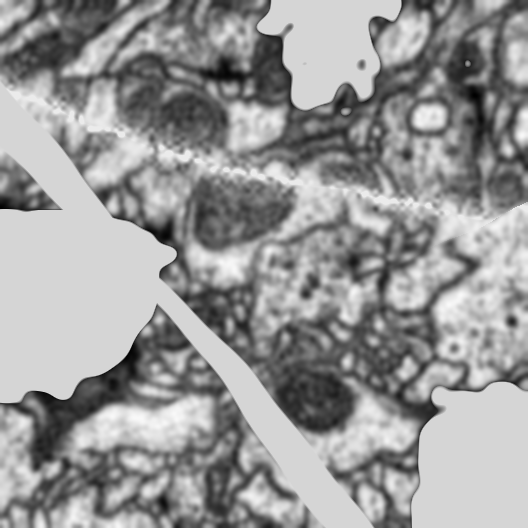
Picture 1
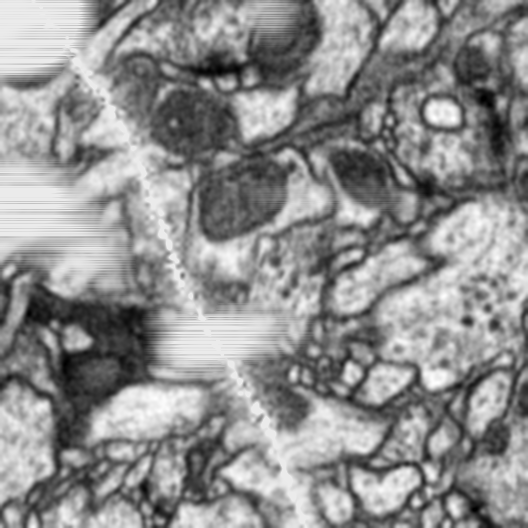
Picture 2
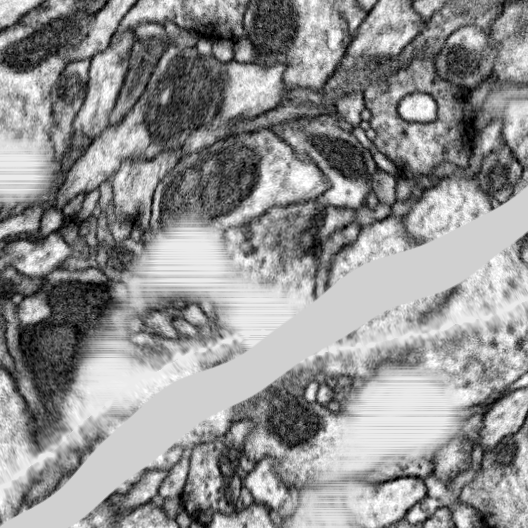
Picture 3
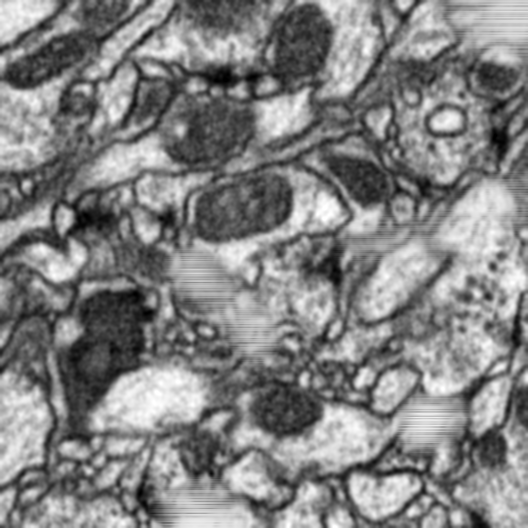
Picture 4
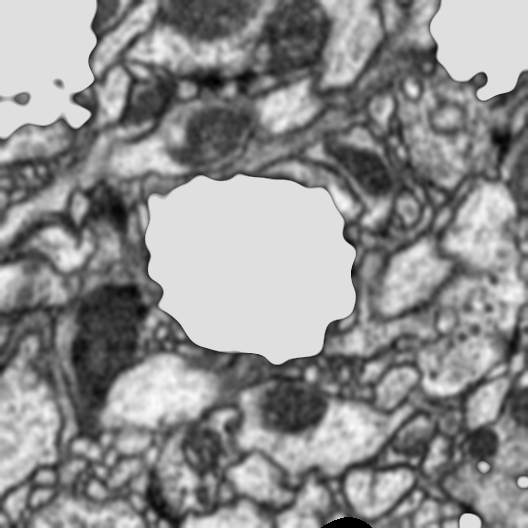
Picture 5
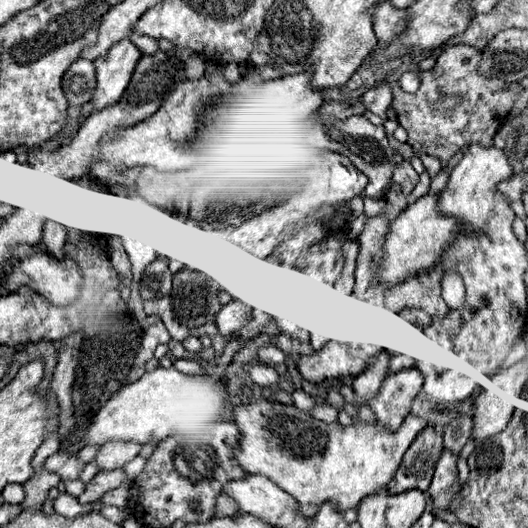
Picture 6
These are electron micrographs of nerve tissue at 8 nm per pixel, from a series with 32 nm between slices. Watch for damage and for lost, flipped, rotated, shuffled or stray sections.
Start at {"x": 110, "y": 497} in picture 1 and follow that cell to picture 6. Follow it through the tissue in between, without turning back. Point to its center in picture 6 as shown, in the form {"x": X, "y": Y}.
{"x": 107, "y": 480}

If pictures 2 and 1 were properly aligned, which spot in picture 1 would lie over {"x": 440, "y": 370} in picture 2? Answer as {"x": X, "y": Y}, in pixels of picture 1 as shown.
{"x": 486, "y": 369}

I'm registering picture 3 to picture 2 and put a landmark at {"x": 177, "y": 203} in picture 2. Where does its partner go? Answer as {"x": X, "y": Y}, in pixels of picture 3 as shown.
{"x": 143, "y": 203}

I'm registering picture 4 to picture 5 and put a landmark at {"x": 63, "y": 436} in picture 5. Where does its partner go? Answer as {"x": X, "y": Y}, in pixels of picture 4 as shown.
{"x": 54, "y": 437}

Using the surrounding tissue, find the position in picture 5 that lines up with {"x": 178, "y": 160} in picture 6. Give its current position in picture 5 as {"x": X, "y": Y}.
{"x": 178, "y": 168}

